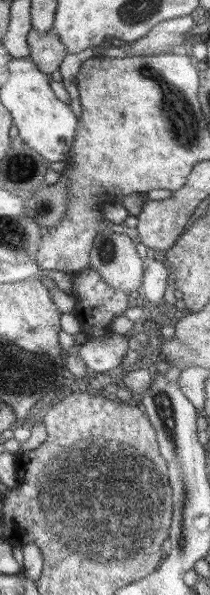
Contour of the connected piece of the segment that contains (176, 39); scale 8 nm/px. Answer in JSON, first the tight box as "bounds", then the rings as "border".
{"bounds":[122,16,193,56],"border":[[[190,16],[168,19],[156,24],[146,36],[133,41],[133,44],[122,45],[127,52],[136,56],[160,55],[161,51],[181,50],[184,49],[181,43],[188,43],[184,33],[190,32],[193,26]]]}

